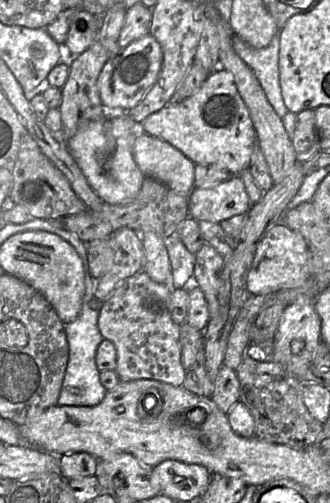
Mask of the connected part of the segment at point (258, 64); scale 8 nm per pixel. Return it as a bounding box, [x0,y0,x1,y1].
[232,32,288,118]

